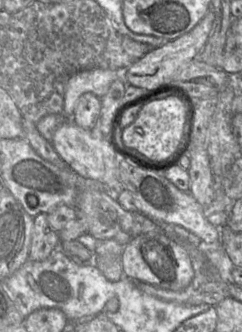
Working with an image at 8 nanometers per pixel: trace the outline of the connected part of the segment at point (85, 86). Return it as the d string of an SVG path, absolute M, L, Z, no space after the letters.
M92 69L74 74L65 85L63 113L65 119L72 118L79 97L92 93L98 98L103 97L111 84L122 77L123 71L110 69Z

